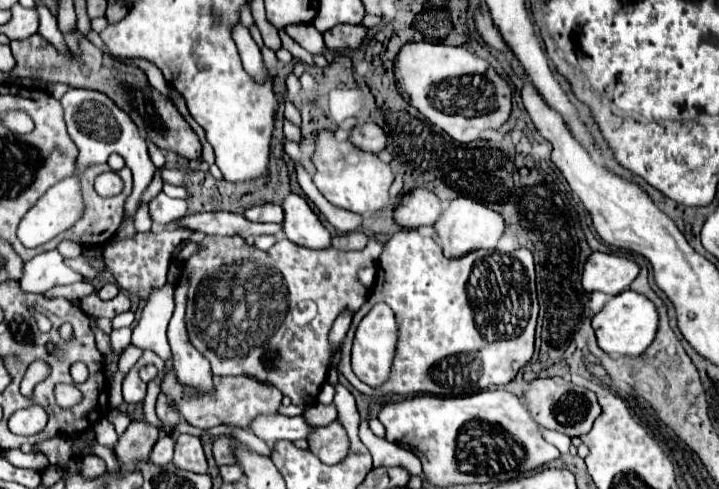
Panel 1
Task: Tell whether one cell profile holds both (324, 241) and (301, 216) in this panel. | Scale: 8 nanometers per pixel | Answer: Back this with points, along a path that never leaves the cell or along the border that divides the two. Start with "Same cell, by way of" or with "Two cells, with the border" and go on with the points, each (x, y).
Same cell, by way of (308, 231)

